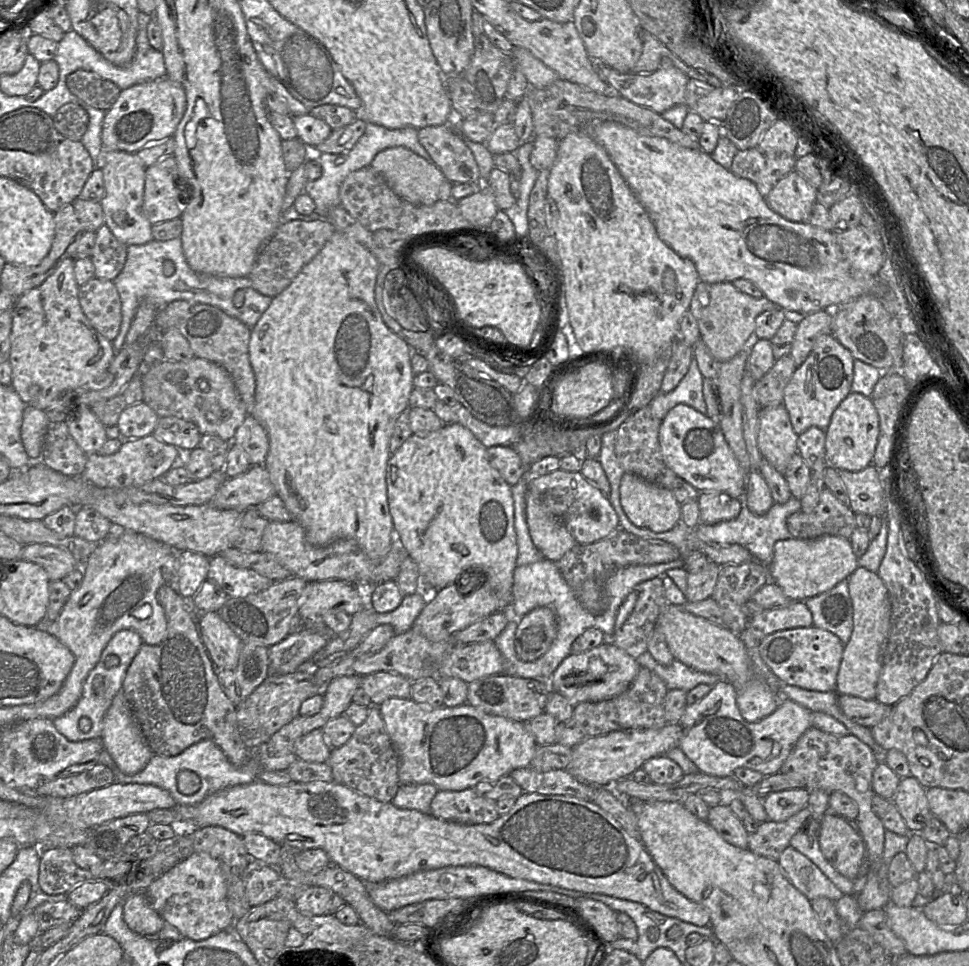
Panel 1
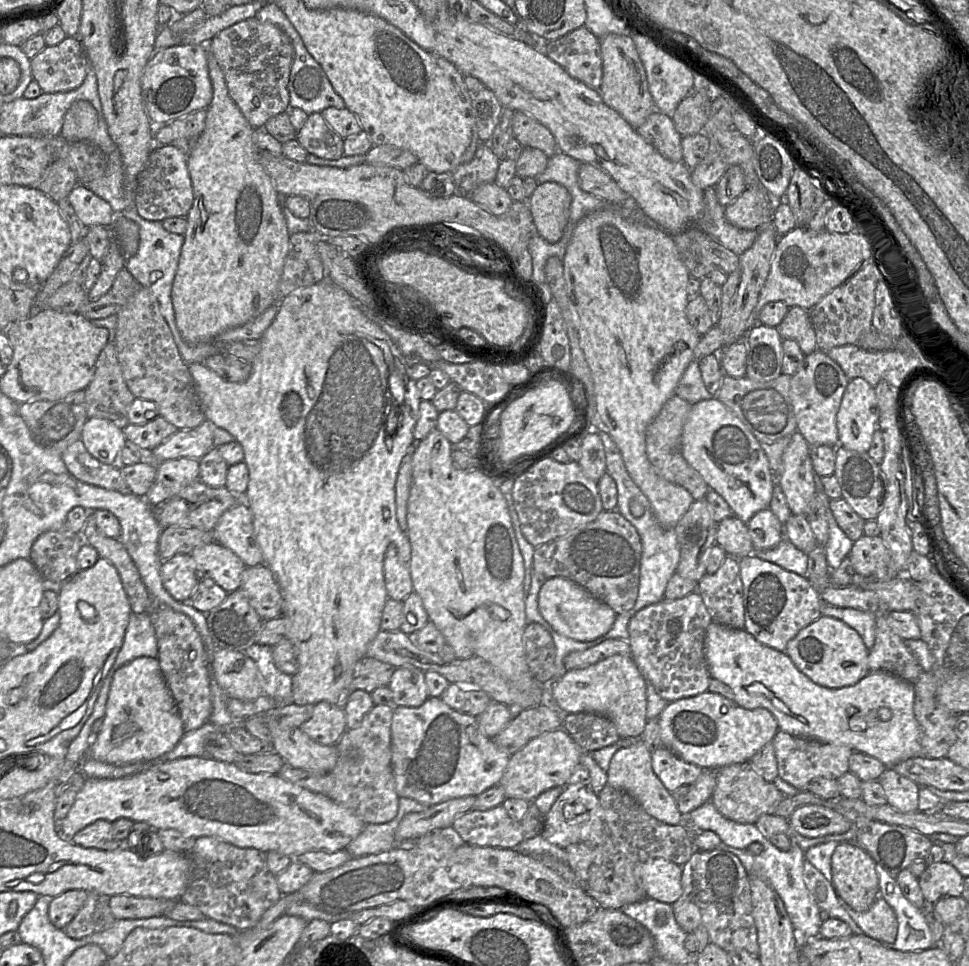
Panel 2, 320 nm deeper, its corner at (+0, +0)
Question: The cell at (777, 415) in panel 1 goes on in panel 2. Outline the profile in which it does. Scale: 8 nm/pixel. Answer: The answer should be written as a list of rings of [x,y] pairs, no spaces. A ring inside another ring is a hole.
[[[798,431],[784,451],[777,484],[785,495],[791,513],[805,516],[816,494],[816,484],[810,445]]]

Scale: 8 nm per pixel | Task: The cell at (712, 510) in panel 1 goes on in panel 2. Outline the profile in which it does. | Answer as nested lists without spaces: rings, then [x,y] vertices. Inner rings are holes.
[[[735,515],[717,524],[716,544],[728,556],[737,559],[749,556],[754,551],[747,524]]]

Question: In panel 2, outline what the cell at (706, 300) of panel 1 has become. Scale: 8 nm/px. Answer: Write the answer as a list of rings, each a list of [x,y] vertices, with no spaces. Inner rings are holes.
[[[820,349],[805,356],[800,369],[791,377],[790,399],[797,431],[810,447],[819,445],[836,447],[839,445],[836,418],[849,381],[841,367]]]

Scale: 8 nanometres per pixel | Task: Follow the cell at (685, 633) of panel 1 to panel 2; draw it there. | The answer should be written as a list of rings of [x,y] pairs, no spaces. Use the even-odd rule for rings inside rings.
[[[714,621],[708,626],[706,630],[704,648],[705,658],[710,676],[723,682],[732,689],[734,693],[734,702],[737,703],[740,707],[743,707],[748,710],[756,708],[765,708],[768,711],[770,711],[778,722],[779,730],[782,730],[795,737],[815,739],[825,743],[848,746],[853,751],[859,751],[878,759],[887,768],[893,767],[896,764],[910,758],[923,757],[923,749],[921,747],[922,731],[914,715],[914,700],[915,700],[914,684],[908,681],[905,681],[886,671],[872,671],[869,672],[858,683],[852,686],[842,688],[823,687],[814,683],[810,678],[804,675],[794,665],[790,657],[785,652],[775,650],[760,643],[744,628],[734,629],[718,624]]]

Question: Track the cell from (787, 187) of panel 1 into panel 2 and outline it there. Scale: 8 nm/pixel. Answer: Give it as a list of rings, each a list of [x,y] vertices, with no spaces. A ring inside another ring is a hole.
[[[760,184],[750,185],[725,207],[725,218],[739,229],[755,230],[770,220],[773,223],[777,202]]]

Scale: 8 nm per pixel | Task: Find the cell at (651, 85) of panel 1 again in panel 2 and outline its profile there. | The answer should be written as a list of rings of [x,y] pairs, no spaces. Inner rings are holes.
[[[585,26],[549,41],[546,55],[571,77],[599,90],[603,74],[599,38]]]

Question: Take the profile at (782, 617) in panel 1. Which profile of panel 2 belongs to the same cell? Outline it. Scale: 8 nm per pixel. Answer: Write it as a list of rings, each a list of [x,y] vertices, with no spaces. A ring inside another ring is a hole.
[[[754,554],[739,559],[740,576],[744,590],[744,629],[760,643],[775,650],[785,652],[788,642],[800,630],[817,620],[822,615],[824,605],[820,593],[814,588],[806,576],[800,576],[777,564],[760,559]]]

